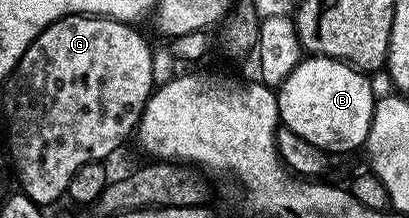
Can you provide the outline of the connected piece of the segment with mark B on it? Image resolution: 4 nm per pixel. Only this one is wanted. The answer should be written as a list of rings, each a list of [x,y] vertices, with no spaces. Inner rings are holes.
[[[308,56],[301,60],[286,76],[278,88],[276,103],[283,129],[298,132],[310,144],[328,151],[329,155],[358,151],[365,145],[370,132],[372,110],[377,99],[372,96],[372,86],[367,73],[355,70],[336,58]]]

